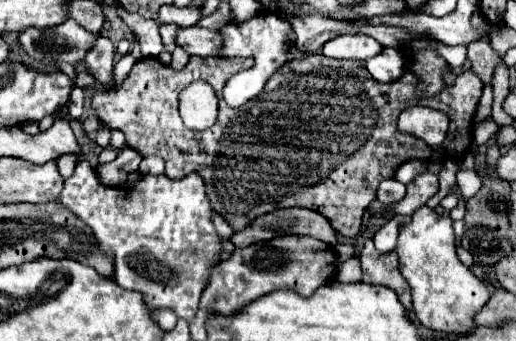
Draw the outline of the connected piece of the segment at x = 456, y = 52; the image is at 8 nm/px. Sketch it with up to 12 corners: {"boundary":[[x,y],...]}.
{"boundary":[[435,41],[436,50],[451,67],[464,64],[467,48]]}

